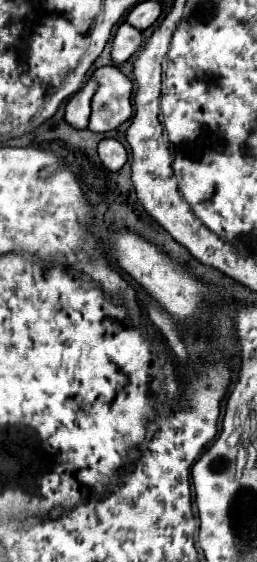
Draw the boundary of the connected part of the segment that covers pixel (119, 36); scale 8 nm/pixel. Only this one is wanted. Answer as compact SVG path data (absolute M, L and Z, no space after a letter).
M120 24L116 36L112 40L112 60L116 66L126 62L142 44L142 32L132 28L130 24Z

